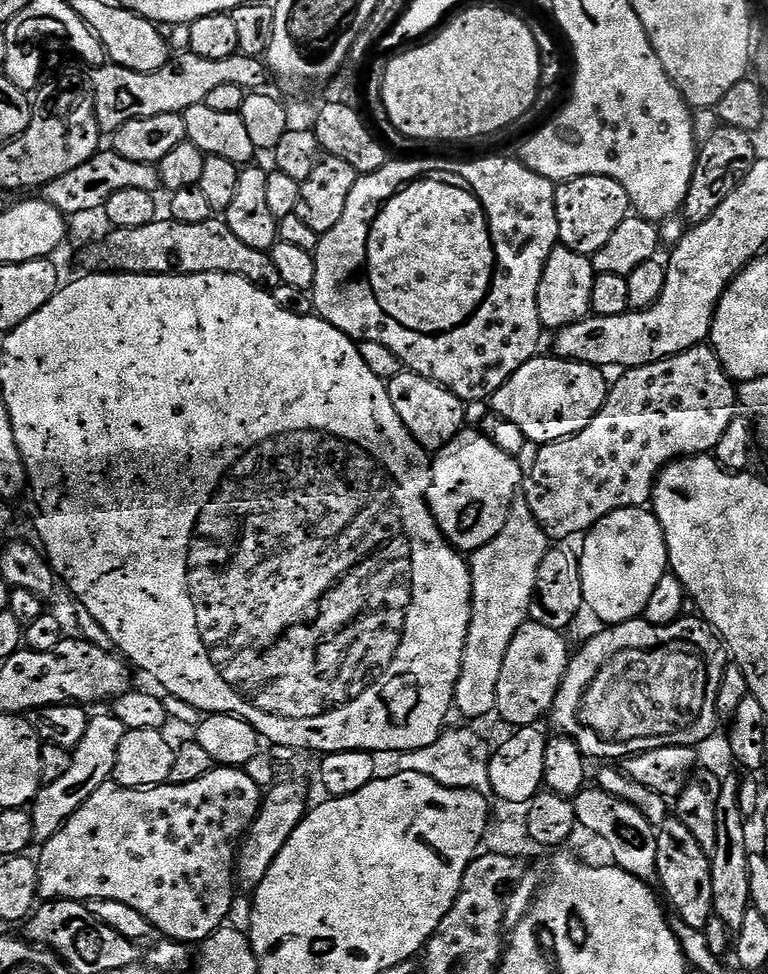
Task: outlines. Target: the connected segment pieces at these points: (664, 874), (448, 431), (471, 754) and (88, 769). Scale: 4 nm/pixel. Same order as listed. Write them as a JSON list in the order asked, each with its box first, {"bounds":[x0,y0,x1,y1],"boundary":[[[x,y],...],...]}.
[{"bounds":[656,818,713,929],"boundary":[[[678,818],[663,820],[656,829],[658,838],[658,862],[656,863],[656,880],[663,899],[676,913],[675,919],[686,922],[686,926],[707,929],[708,920],[713,919],[712,895],[710,887],[709,853],[698,846],[694,834],[690,834],[690,826],[686,826]]]},{"bounds":[386,370,465,450],"boundary":[[[401,370],[386,384],[390,406],[398,414],[408,435],[417,445],[439,450],[450,443],[465,423],[465,405],[450,390],[422,378],[418,374]]]},{"bounds":[398,728,493,793],"boundary":[[[452,728],[440,733],[440,736],[430,742],[430,746],[419,748],[413,752],[399,753],[398,765],[399,771],[413,772],[414,774],[422,774],[426,778],[434,778],[434,782],[438,782],[447,788],[473,788],[475,792],[487,793],[490,789],[490,764],[493,754],[493,749],[489,746],[478,733],[472,728]]]},{"bounds":[30,711,126,842],"boundary":[[[111,711],[100,712],[89,719],[86,735],[76,748],[71,749],[72,761],[70,770],[62,774],[54,782],[44,784],[36,799],[30,805],[32,821],[34,822],[34,837],[37,841],[50,842],[58,830],[69,820],[80,807],[103,784],[113,779],[118,758],[118,746],[122,746],[122,738],[126,729],[124,723]]]}]

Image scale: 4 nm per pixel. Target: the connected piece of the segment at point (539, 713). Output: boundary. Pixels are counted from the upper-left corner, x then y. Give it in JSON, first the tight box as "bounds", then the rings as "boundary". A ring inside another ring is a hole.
{"bounds":[496,622,570,726],"boundary":[[[535,622],[524,623],[514,634],[498,678],[496,699],[498,716],[511,726],[535,725],[551,713],[570,659],[570,647],[560,636],[563,635],[557,629]]]}

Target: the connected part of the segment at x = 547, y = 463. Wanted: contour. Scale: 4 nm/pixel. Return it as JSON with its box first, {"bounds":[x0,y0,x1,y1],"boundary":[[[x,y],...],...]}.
{"bounds":[522,343,738,542],"boundary":[[[707,343],[695,344],[690,350],[682,350],[678,354],[674,354],[670,358],[662,358],[658,362],[650,362],[646,366],[638,366],[637,368],[627,369],[608,389],[608,397],[604,400],[603,406],[598,410],[590,422],[582,429],[581,432],[574,433],[564,440],[556,440],[553,444],[542,444],[535,449],[536,453],[532,456],[532,461],[528,464],[528,470],[522,476],[522,499],[527,504],[530,514],[534,514],[534,518],[538,522],[538,526],[549,536],[549,538],[558,539],[564,542],[567,536],[579,537],[581,534],[587,533],[588,529],[596,525],[600,519],[606,514],[610,514],[614,510],[622,510],[623,508],[639,508],[647,505],[652,498],[652,485],[656,483],[657,476],[660,475],[662,469],[666,465],[671,464],[673,460],[679,460],[685,456],[702,456],[711,453],[718,444],[718,438],[722,438],[722,434],[726,434],[726,426],[730,426],[730,422],[734,419],[734,413],[738,408],[738,388],[730,379],[724,367],[720,364],[716,353],[712,351]]]}

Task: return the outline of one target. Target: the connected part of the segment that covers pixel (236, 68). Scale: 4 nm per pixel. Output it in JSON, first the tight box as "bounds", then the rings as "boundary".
{"bounds":[90,51,266,134],"boundary":[[[181,51],[173,55],[168,64],[162,66],[162,70],[135,72],[106,62],[100,68],[91,69],[90,75],[92,75],[92,84],[90,83],[92,109],[96,112],[96,120],[100,124],[101,133],[111,134],[134,118],[150,118],[171,112],[183,114],[190,106],[203,104],[206,94],[210,94],[210,90],[214,90],[217,86],[238,86],[245,90],[259,89],[263,85],[260,83],[263,82],[264,76],[266,77],[266,64],[263,59],[254,56],[237,54],[230,58],[202,58],[193,52]]]}

